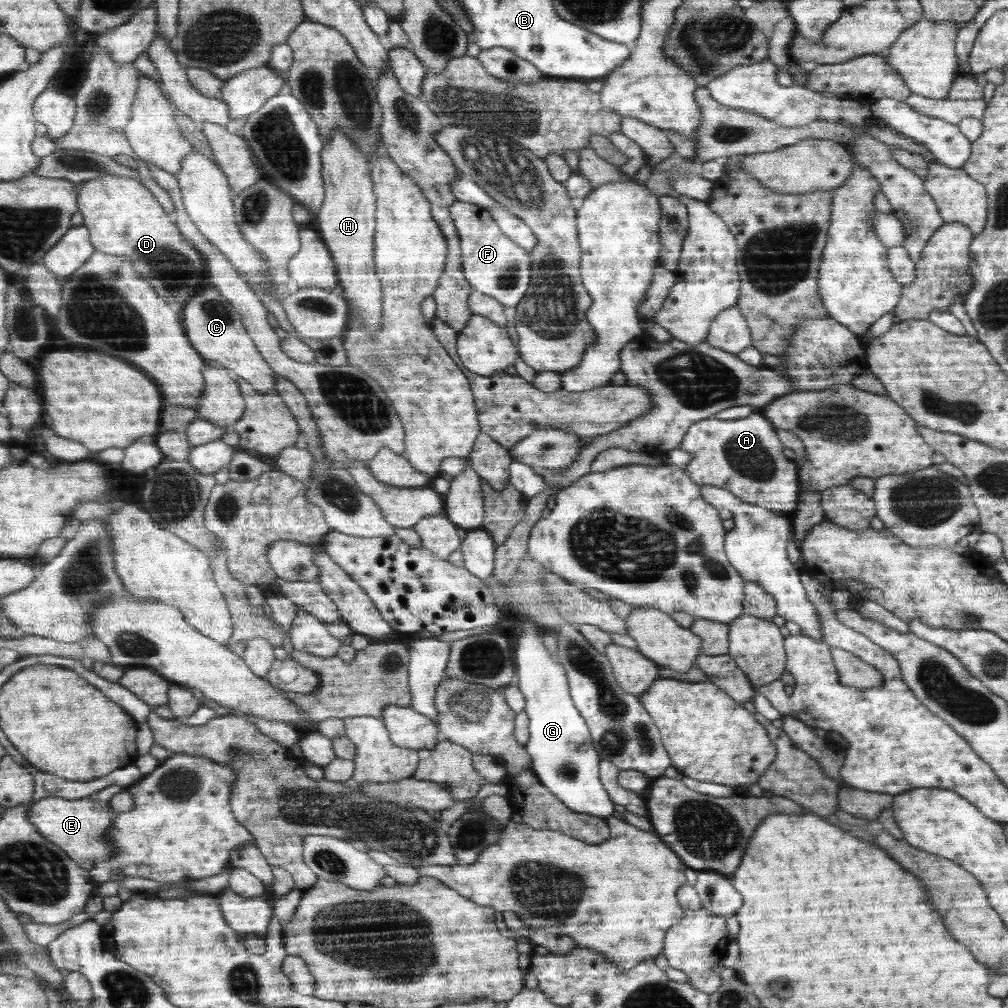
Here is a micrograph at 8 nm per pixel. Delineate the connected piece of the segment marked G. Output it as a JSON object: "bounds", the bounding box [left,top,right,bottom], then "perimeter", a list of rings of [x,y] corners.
{"bounds":[516,619,617,820],"perimeter":[[[522,619],[516,624],[517,688],[525,698],[523,710],[529,718],[529,740],[524,745],[531,756],[531,768],[554,795],[570,810],[591,814],[606,820],[617,815],[615,804],[607,794],[599,775],[600,757],[591,742],[590,728],[575,708],[568,690],[568,680],[562,663],[542,642],[542,630]]]}

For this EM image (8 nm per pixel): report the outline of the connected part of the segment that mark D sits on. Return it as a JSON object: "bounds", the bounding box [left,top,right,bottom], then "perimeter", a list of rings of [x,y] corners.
{"bounds":[80,174,211,311],"perimeter":[[[103,174],[96,180],[90,180],[81,185],[80,196],[80,220],[91,230],[92,243],[100,252],[106,252],[110,256],[122,256],[134,262],[136,268],[155,286],[155,289],[170,304],[176,304],[179,311],[184,311],[191,298],[198,296],[199,292],[208,287],[211,272],[208,269],[206,257],[194,247],[194,244],[186,238],[180,230],[176,217],[168,214],[164,206],[158,202],[154,191],[144,186],[137,179],[122,178],[113,174]]]}

